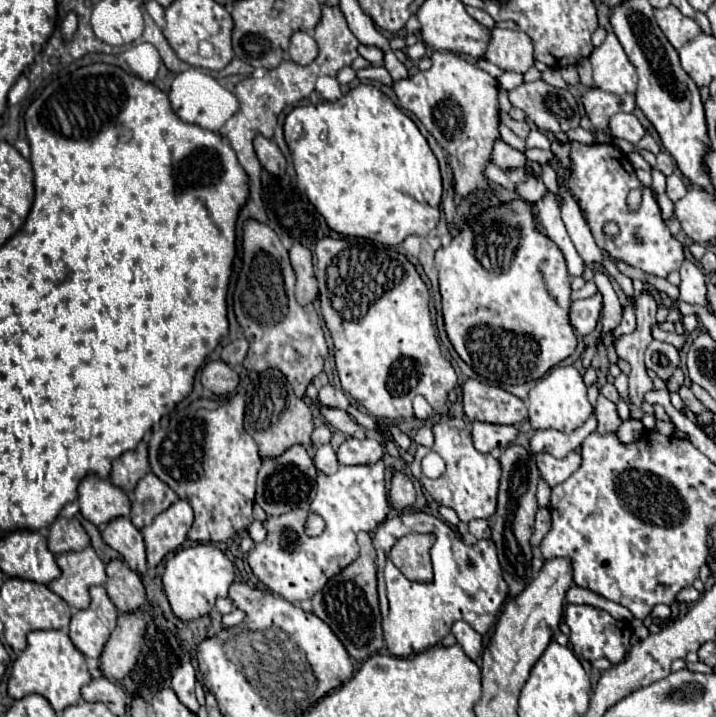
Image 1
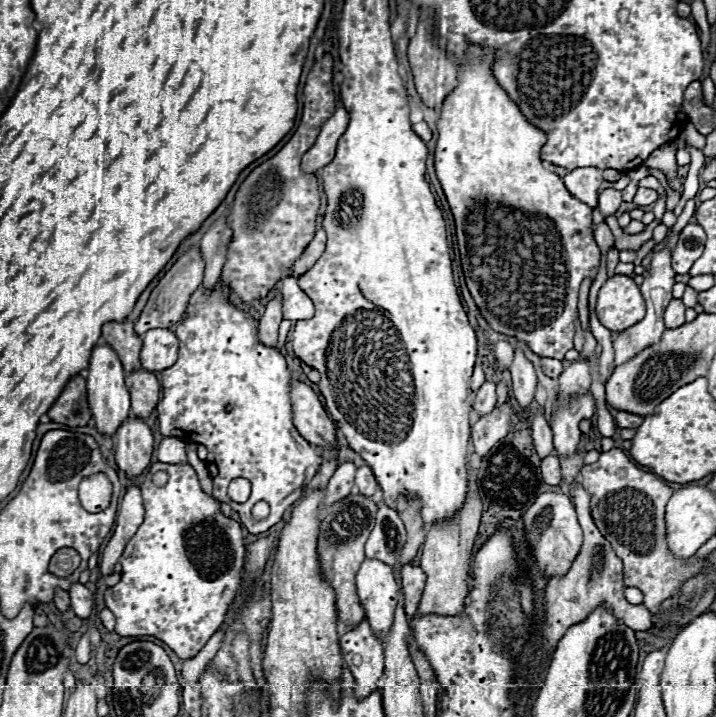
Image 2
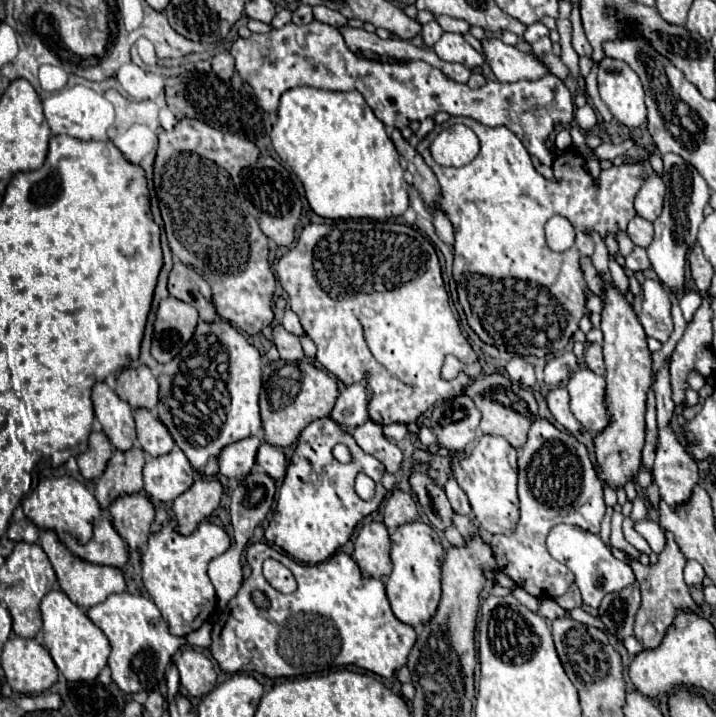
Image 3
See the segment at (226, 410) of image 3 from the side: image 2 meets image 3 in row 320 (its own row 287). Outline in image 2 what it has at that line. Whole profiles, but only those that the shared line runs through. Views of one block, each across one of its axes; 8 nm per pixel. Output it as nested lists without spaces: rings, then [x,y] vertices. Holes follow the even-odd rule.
[[[218,284],[212,290],[198,288],[190,304],[186,308],[186,318],[178,324],[176,336],[180,340],[180,356],[174,366],[162,370],[162,394],[164,398],[158,402],[158,426],[164,436],[178,436],[178,430],[186,432],[190,442],[204,444],[208,448],[208,470],[214,480],[214,498],[226,502],[234,512],[240,514],[242,524],[248,528],[250,534],[266,532],[270,526],[282,520],[284,508],[280,502],[288,498],[294,490],[304,488],[310,476],[322,464],[322,458],[316,454],[314,448],[298,434],[292,424],[292,406],[288,398],[288,384],[290,372],[286,368],[284,356],[274,346],[264,346],[258,338],[258,320],[234,306],[228,298],[228,290]],[[226,404],[232,406],[230,414],[224,412]],[[234,478],[248,478],[252,482],[252,494],[248,502],[236,504],[228,498],[226,490]],[[256,502],[268,502],[270,514],[264,520],[254,520],[252,506]]]

